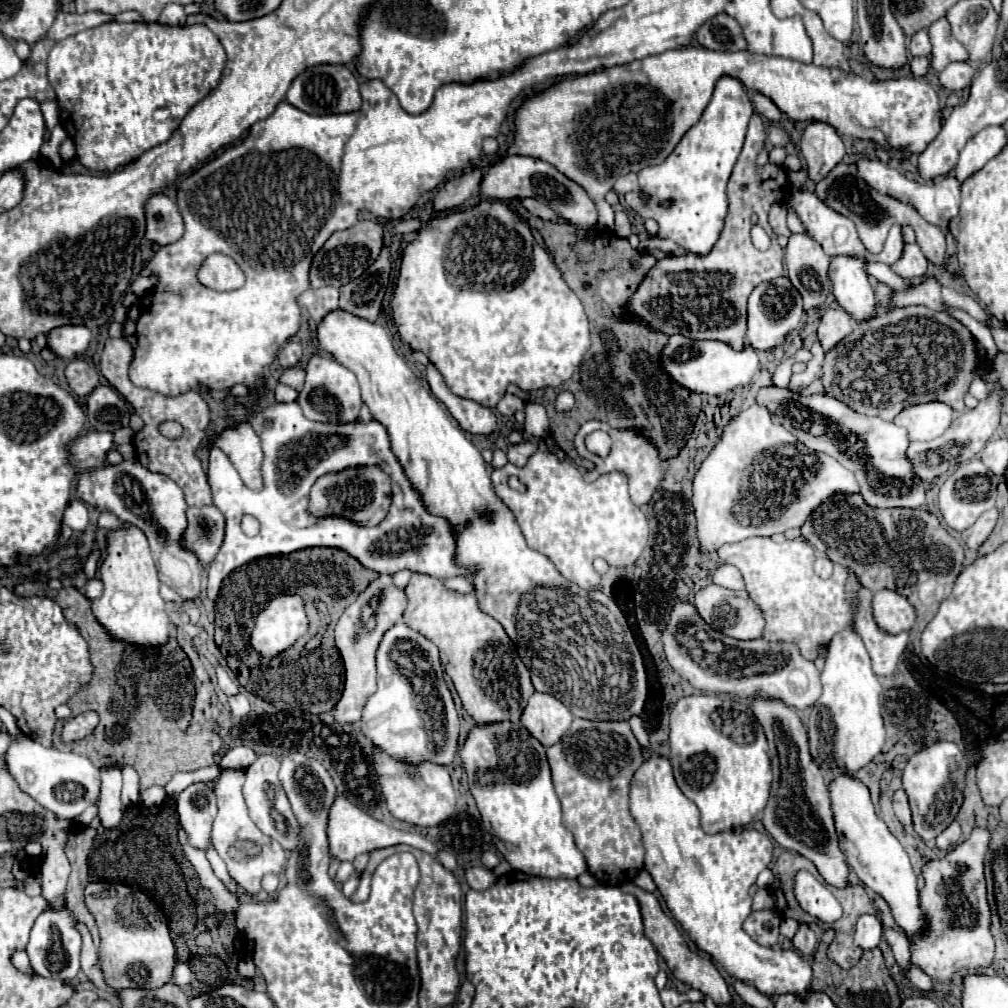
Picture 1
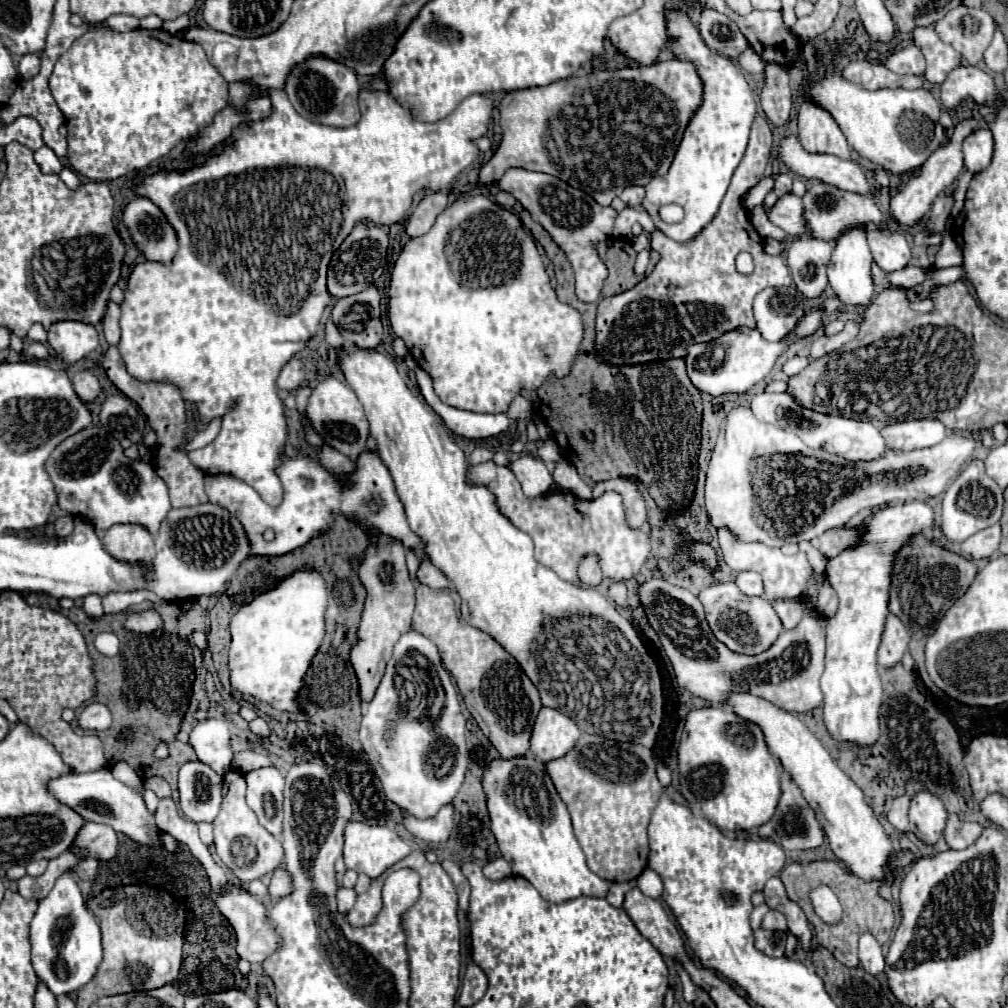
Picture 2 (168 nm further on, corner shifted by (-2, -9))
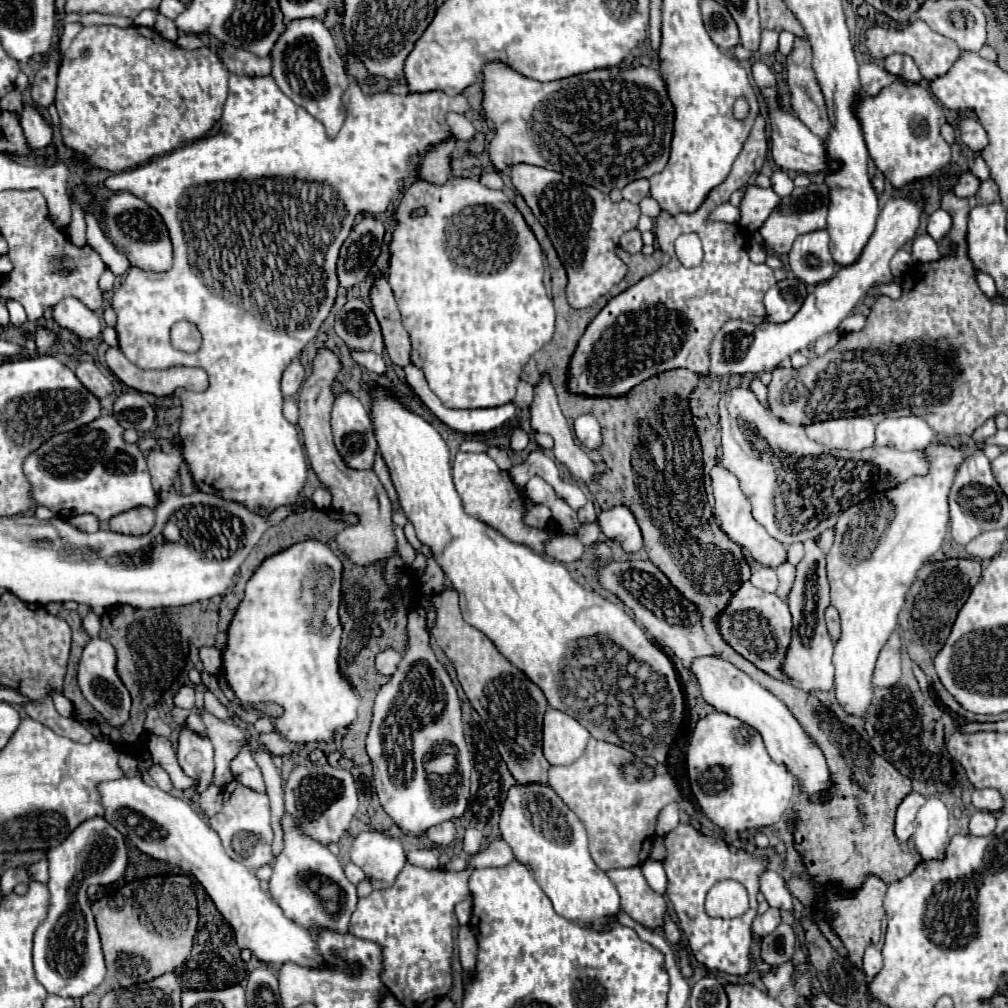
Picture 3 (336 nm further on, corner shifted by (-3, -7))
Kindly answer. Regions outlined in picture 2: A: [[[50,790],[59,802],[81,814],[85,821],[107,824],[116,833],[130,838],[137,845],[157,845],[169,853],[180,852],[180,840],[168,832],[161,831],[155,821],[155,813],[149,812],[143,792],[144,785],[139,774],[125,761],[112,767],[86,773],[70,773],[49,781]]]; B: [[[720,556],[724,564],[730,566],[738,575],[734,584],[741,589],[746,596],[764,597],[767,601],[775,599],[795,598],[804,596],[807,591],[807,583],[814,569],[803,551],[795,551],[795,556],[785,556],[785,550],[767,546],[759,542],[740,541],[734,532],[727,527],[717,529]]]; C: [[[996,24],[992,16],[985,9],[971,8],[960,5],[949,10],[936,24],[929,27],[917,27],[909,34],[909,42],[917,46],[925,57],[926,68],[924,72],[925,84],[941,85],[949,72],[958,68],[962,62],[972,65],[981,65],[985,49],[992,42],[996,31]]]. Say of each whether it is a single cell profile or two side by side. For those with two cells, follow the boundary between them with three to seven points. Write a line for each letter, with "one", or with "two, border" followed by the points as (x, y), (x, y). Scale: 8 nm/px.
A: two, border (109, 768), (109, 771), (117, 779), (133, 787), (142, 784)
B: two, border (739, 572), (741, 570), (756, 571), (762, 578), (764, 596)
C: two, border (933, 26), (938, 37), (948, 43), (961, 56), (963, 61)

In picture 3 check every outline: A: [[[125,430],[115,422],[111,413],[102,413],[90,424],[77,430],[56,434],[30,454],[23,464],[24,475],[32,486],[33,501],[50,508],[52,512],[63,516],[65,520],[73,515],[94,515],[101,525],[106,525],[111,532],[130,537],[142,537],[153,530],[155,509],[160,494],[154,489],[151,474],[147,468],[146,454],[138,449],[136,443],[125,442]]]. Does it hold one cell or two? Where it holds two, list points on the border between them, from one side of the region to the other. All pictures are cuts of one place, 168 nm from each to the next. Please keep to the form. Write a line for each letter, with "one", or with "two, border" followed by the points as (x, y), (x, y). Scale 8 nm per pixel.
A: two, border (154, 509), (144, 506), (128, 509), (125, 512), (114, 515), (107, 524)

